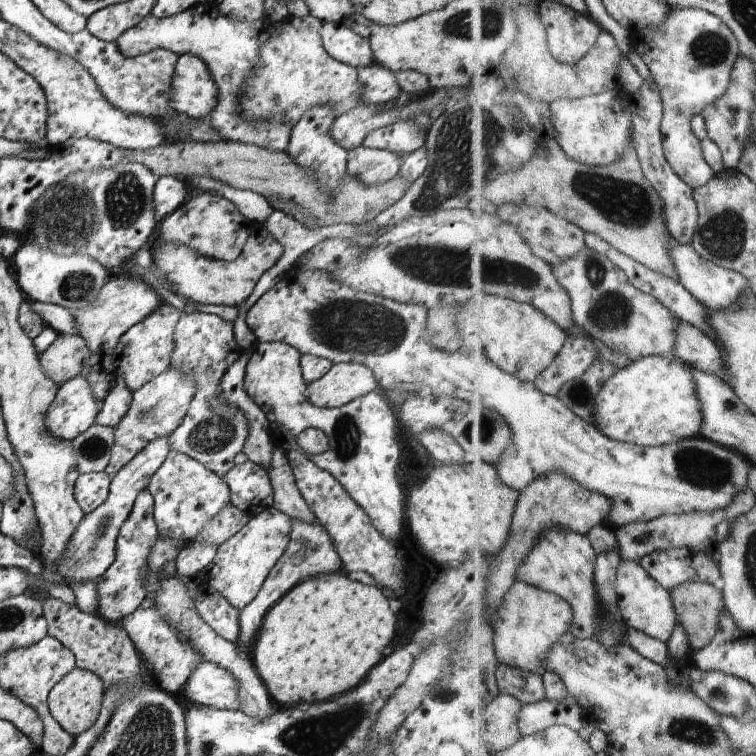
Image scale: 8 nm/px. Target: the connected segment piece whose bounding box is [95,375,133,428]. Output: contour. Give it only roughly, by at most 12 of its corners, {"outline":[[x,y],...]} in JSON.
{"outline":[[122,375],[110,383],[95,423],[116,428],[133,390]]}

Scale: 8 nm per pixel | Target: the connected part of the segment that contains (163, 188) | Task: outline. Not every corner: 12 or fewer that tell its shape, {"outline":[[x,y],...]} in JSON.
{"outline":[[181,177],[157,179],[153,201],[157,222],[186,202],[190,186]]}

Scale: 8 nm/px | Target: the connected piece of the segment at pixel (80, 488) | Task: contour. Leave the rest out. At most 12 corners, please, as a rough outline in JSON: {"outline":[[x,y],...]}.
{"outline":[[106,471],[82,473],[74,498],[88,514],[107,498]]}

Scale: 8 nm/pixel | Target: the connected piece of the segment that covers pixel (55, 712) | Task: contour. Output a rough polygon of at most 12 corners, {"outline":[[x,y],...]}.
{"outline":[[74,667],[49,692],[56,722],[75,738],[96,722],[105,686]]}

